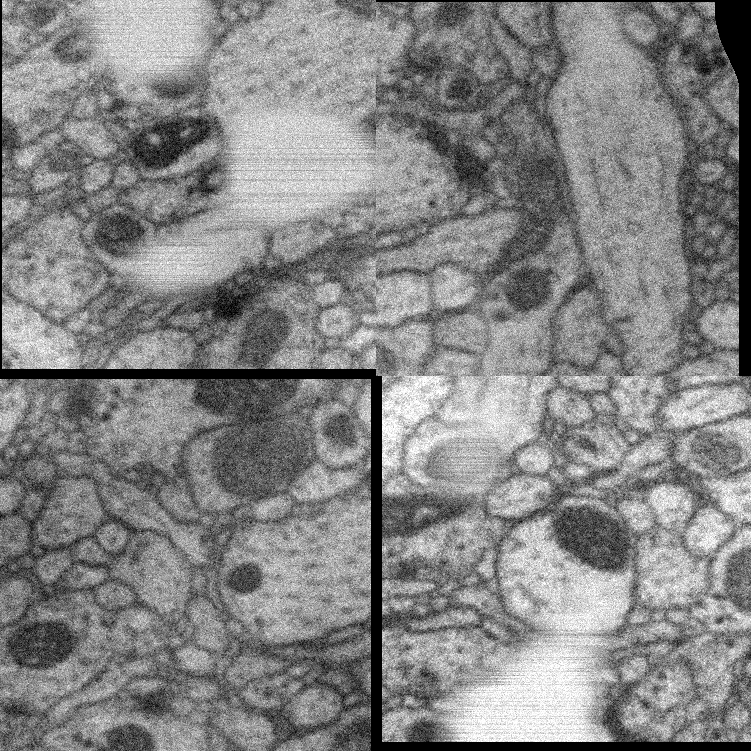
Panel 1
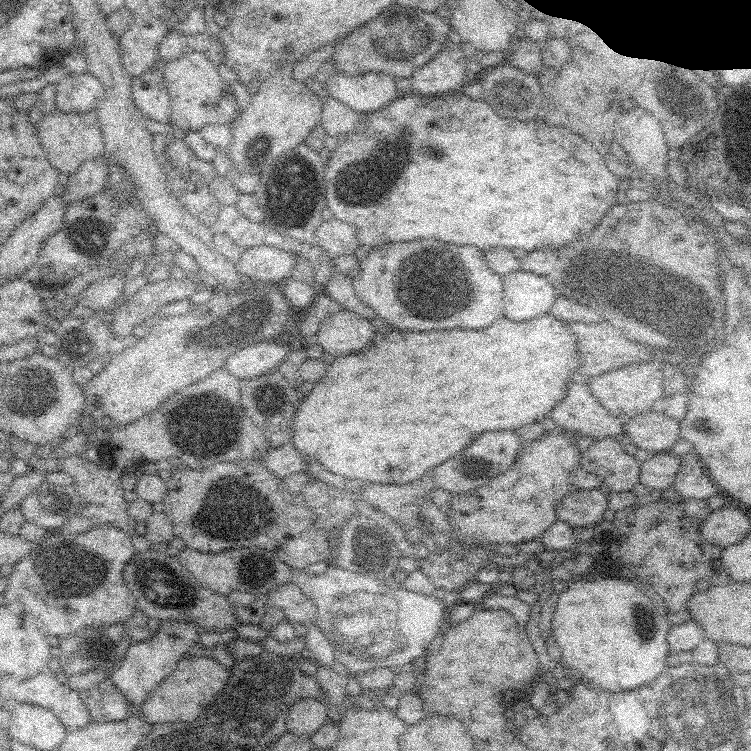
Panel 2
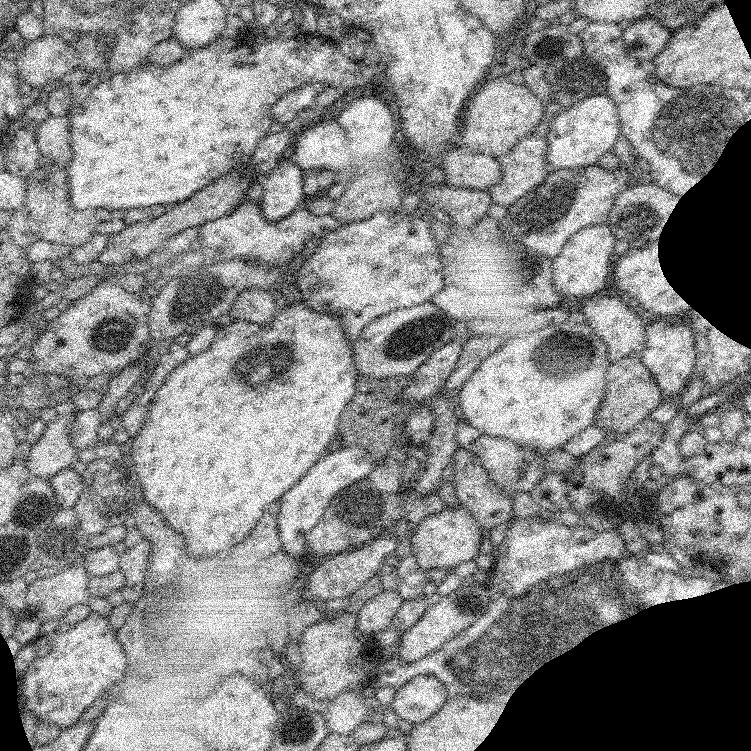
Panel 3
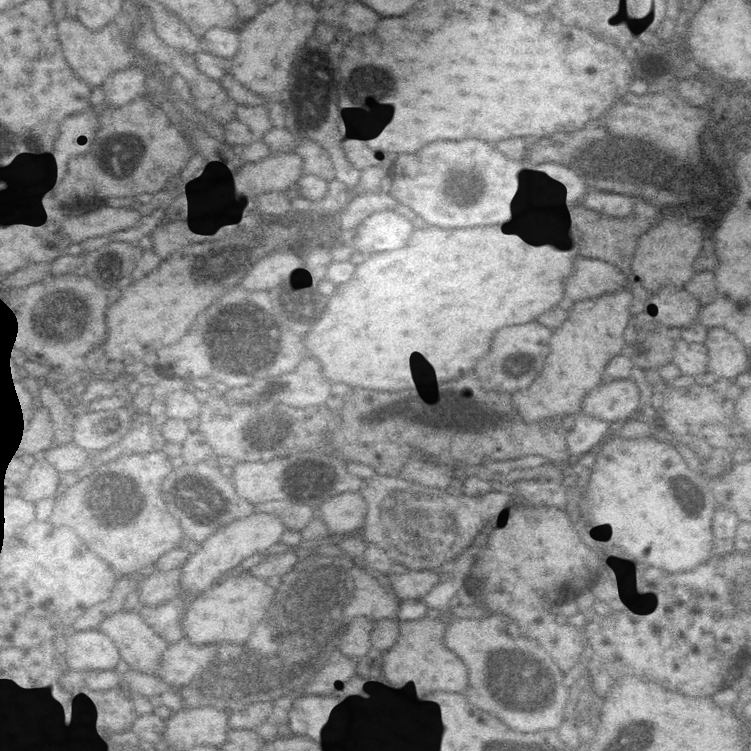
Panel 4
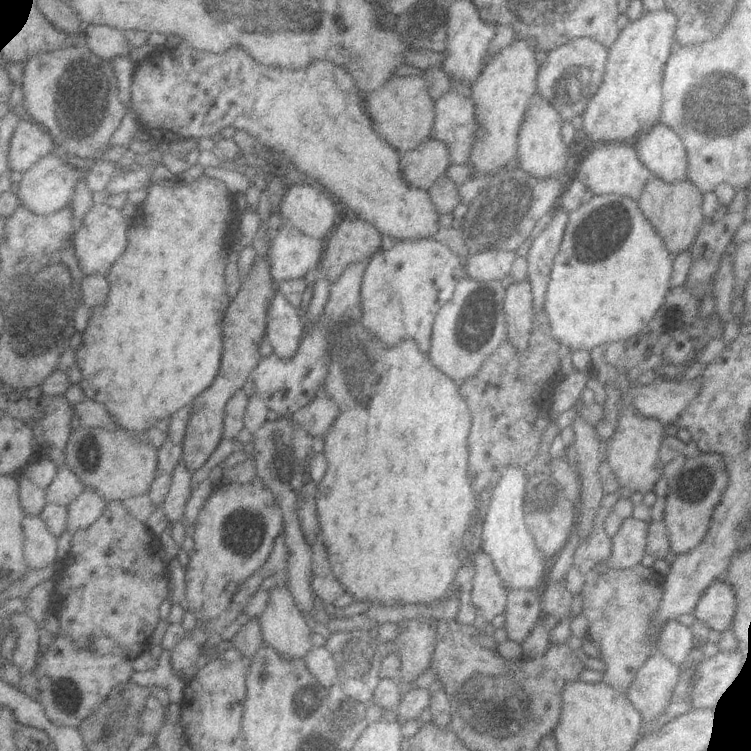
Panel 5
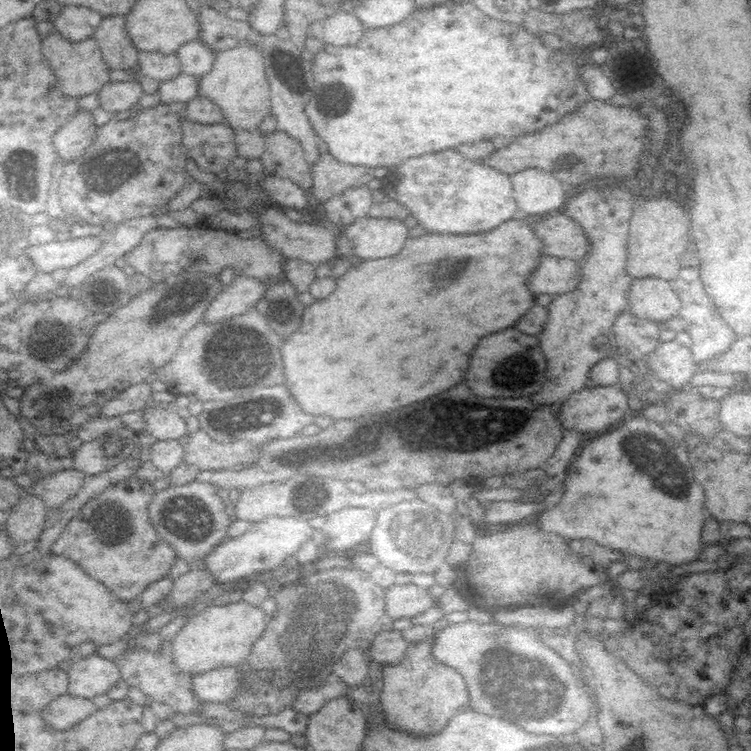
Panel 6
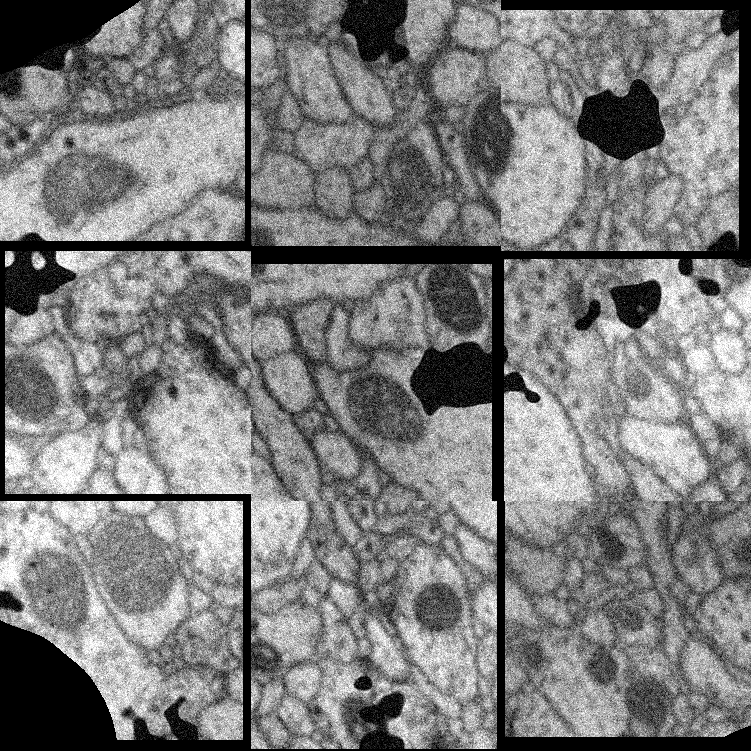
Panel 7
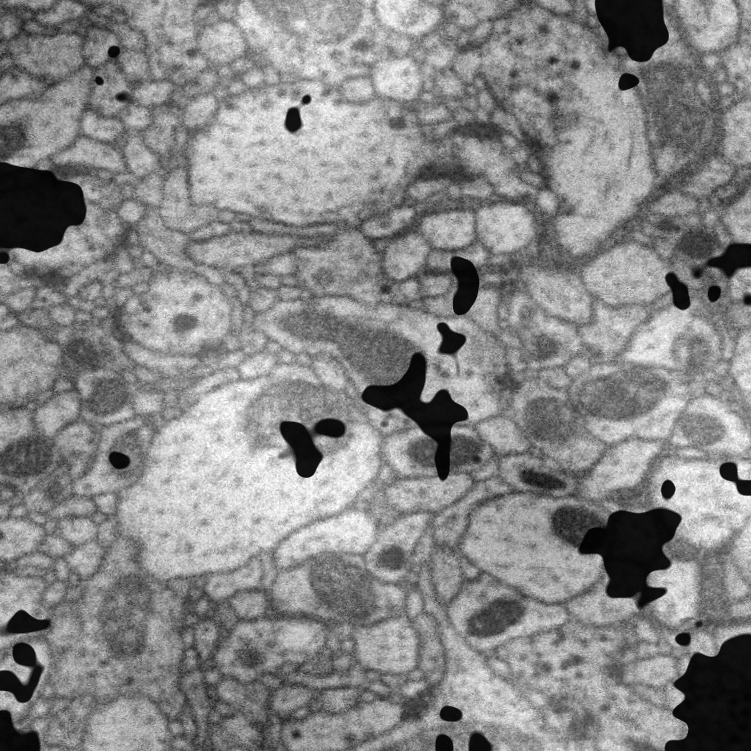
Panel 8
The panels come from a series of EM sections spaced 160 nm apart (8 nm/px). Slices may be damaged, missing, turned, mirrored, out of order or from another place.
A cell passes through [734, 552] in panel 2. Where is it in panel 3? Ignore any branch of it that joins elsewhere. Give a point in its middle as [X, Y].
[669, 352]

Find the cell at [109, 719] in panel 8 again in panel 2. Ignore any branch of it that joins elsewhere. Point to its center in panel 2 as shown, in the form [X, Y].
[185, 695]

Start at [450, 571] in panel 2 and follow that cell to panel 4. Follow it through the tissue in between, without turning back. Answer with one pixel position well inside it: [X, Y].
[581, 349]

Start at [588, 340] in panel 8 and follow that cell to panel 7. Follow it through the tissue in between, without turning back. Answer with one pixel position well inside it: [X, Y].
[324, 145]

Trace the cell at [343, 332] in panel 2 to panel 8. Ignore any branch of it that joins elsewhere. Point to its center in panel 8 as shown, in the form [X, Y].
[407, 255]

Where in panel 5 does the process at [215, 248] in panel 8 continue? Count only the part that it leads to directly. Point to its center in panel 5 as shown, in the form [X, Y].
[245, 325]

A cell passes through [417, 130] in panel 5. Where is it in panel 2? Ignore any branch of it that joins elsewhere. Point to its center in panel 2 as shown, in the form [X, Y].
[631, 391]

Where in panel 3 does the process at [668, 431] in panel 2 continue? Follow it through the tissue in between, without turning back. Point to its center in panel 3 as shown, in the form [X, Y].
[463, 167]

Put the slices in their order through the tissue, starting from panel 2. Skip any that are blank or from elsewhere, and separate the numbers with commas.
2, 4, 6, 1, 7, 5, 3, 8

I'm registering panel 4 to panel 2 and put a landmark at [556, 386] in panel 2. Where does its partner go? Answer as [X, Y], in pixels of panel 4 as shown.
[590, 272]

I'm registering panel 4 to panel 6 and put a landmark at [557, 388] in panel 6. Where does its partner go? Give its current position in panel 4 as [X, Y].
[563, 384]

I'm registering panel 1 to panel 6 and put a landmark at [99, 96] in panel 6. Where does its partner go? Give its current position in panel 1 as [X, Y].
[25, 576]

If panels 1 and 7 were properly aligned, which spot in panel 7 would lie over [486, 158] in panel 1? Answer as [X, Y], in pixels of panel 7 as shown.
[148, 316]

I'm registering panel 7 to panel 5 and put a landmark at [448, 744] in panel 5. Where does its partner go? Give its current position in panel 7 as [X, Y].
[741, 607]

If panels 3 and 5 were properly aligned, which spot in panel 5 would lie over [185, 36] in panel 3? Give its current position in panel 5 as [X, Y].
[103, 258]

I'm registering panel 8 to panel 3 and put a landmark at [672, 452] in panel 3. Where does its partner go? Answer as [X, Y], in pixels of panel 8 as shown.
[645, 660]

